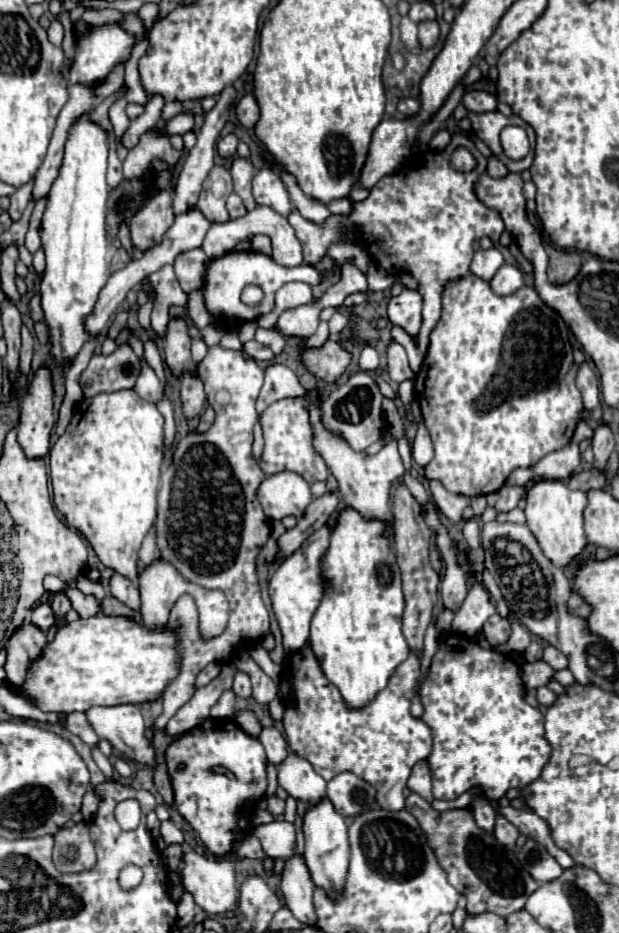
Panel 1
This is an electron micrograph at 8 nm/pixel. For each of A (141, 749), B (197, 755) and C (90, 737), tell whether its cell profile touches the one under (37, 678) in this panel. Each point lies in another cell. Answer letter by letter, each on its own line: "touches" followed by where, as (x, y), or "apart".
A: touches (111, 705)
B: apart
C: touches (75, 711)

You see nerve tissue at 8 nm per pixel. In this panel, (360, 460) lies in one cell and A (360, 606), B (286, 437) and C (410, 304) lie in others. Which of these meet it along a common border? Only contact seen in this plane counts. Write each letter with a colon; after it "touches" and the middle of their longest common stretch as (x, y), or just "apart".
A: touches (370, 520)
B: touches (312, 440)
C: apart

